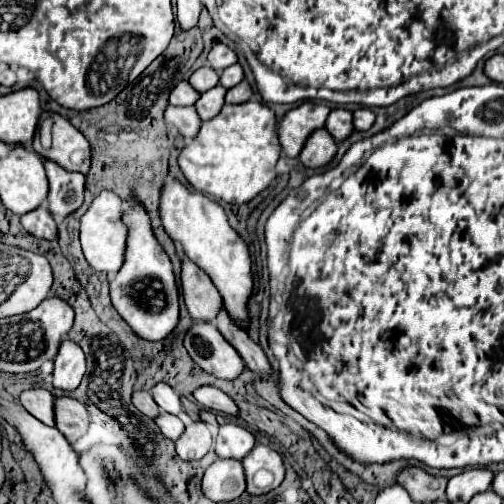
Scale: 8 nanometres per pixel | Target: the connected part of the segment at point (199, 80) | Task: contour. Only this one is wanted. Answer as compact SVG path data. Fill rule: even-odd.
M201 67L201 69L197 69L197 71L191 75L189 83L191 83L197 91L203 93L203 91L219 85L219 73L217 73L215 69L211 69L211 67Z

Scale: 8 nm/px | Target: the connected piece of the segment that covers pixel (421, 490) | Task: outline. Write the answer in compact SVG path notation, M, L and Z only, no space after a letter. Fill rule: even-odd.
M407 465L397 473L395 483L403 485L413 501L431 503L431 501L445 495L447 479L445 477L433 477L417 465Z

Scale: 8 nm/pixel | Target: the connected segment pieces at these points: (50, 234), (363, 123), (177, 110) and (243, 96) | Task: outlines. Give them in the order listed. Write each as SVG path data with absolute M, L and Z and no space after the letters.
M37 207L35 211L27 213L21 217L21 225L25 227L27 233L31 233L37 239L47 239L55 241L57 239L57 223L53 215L47 211L47 207Z
M361 107L361 109L357 109L357 111L353 113L353 121L355 121L355 129L367 131L367 129L375 123L375 113L373 113L371 109Z
M169 105L165 111L165 121L177 125L177 131L185 139L193 139L201 127L201 119L199 119L195 107L173 107L173 105Z
M241 81L237 87L233 87L233 89L227 91L225 103L235 103L235 105L245 103L245 101L249 101L251 93L253 93L253 91L251 91L251 85L249 85L247 81Z

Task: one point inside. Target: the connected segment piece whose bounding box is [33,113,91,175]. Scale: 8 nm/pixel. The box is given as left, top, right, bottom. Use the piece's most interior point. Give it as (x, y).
(70, 149)

